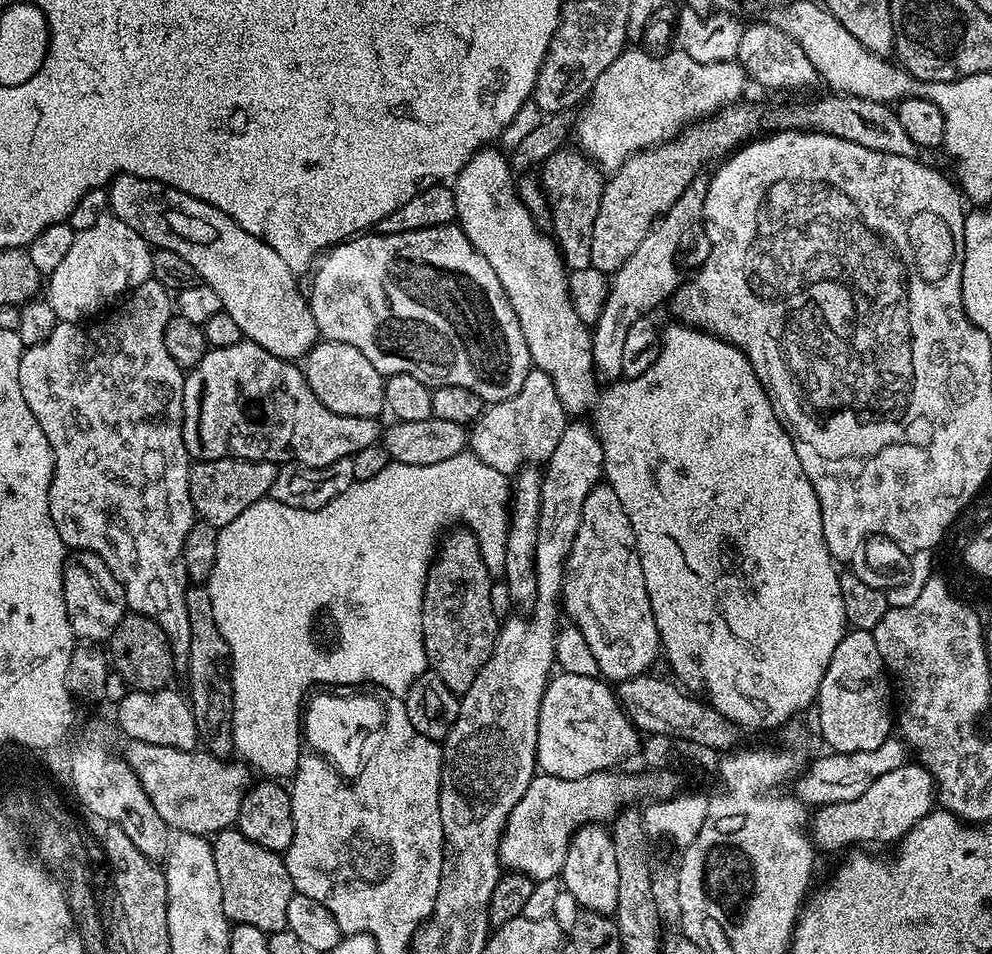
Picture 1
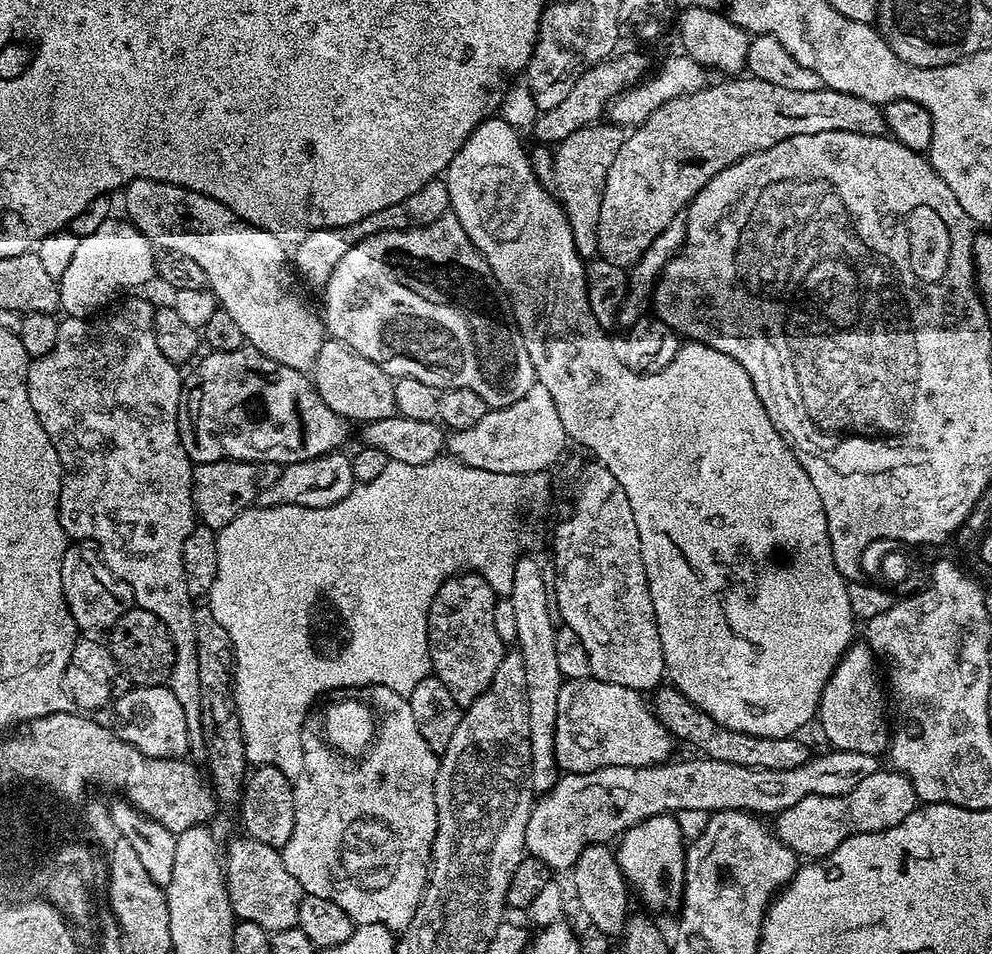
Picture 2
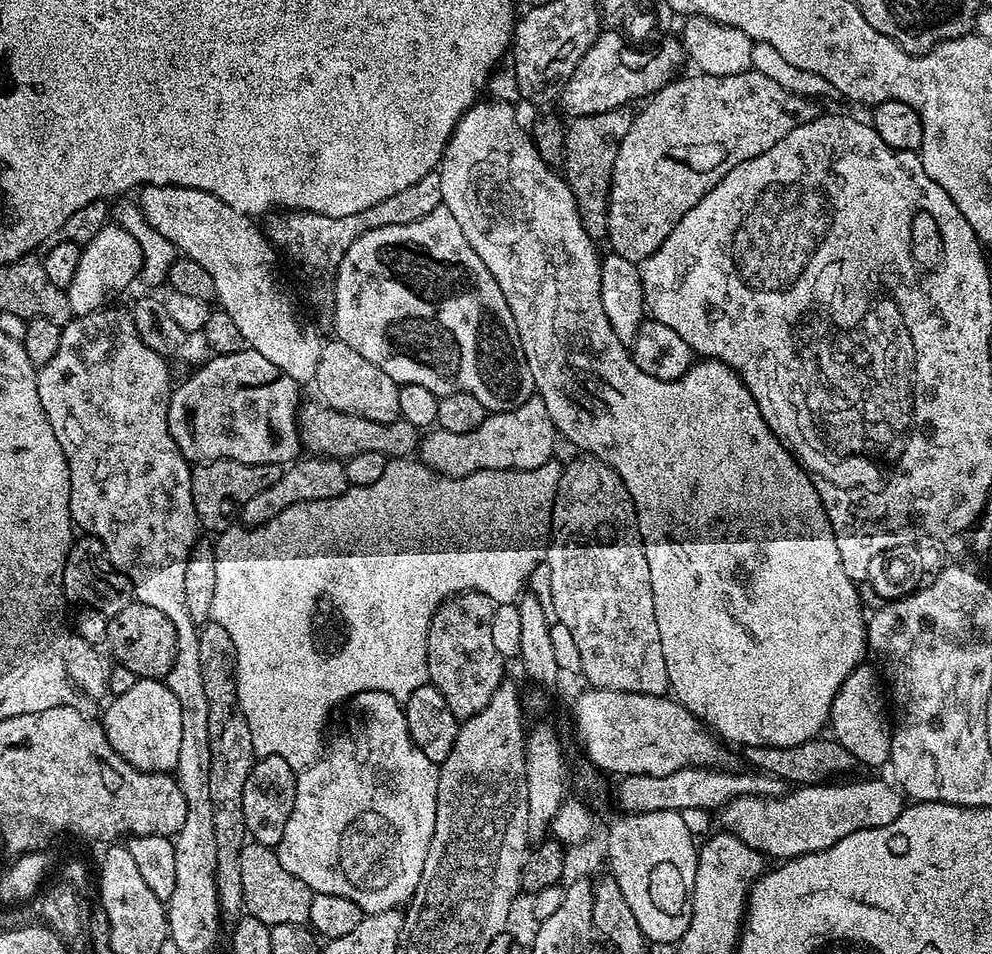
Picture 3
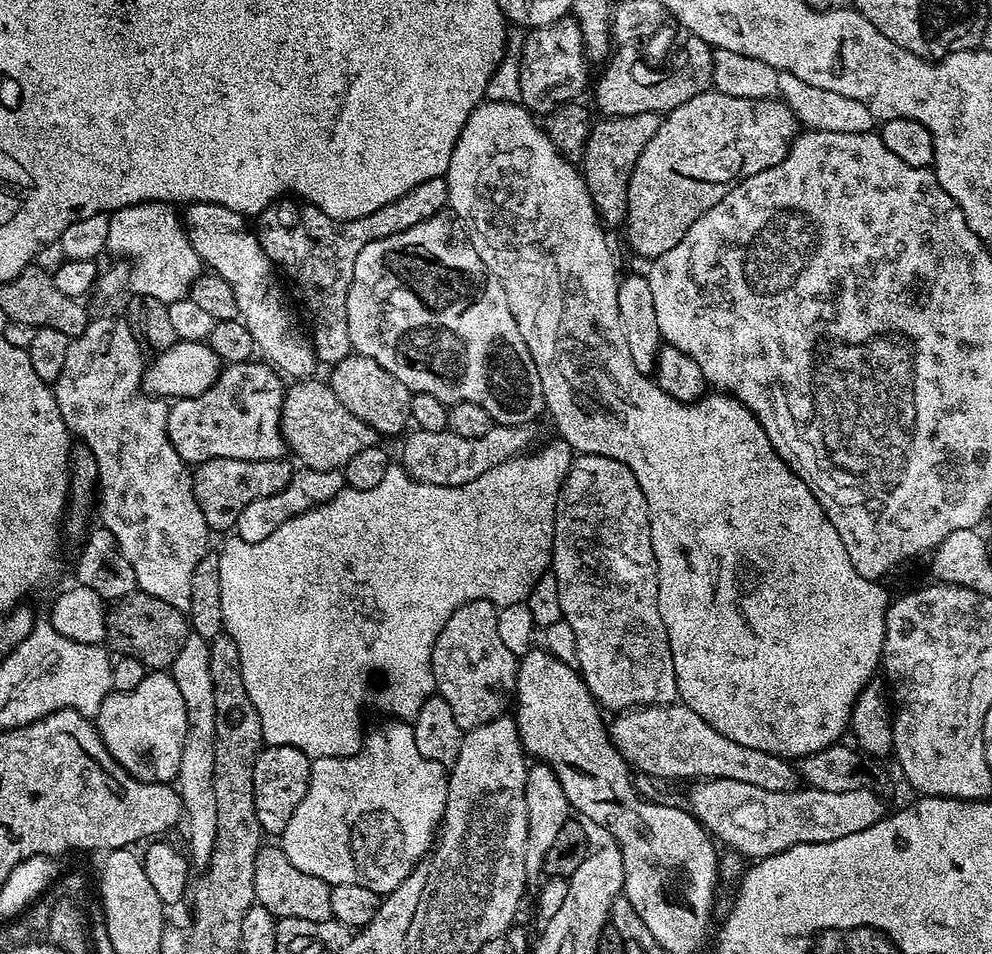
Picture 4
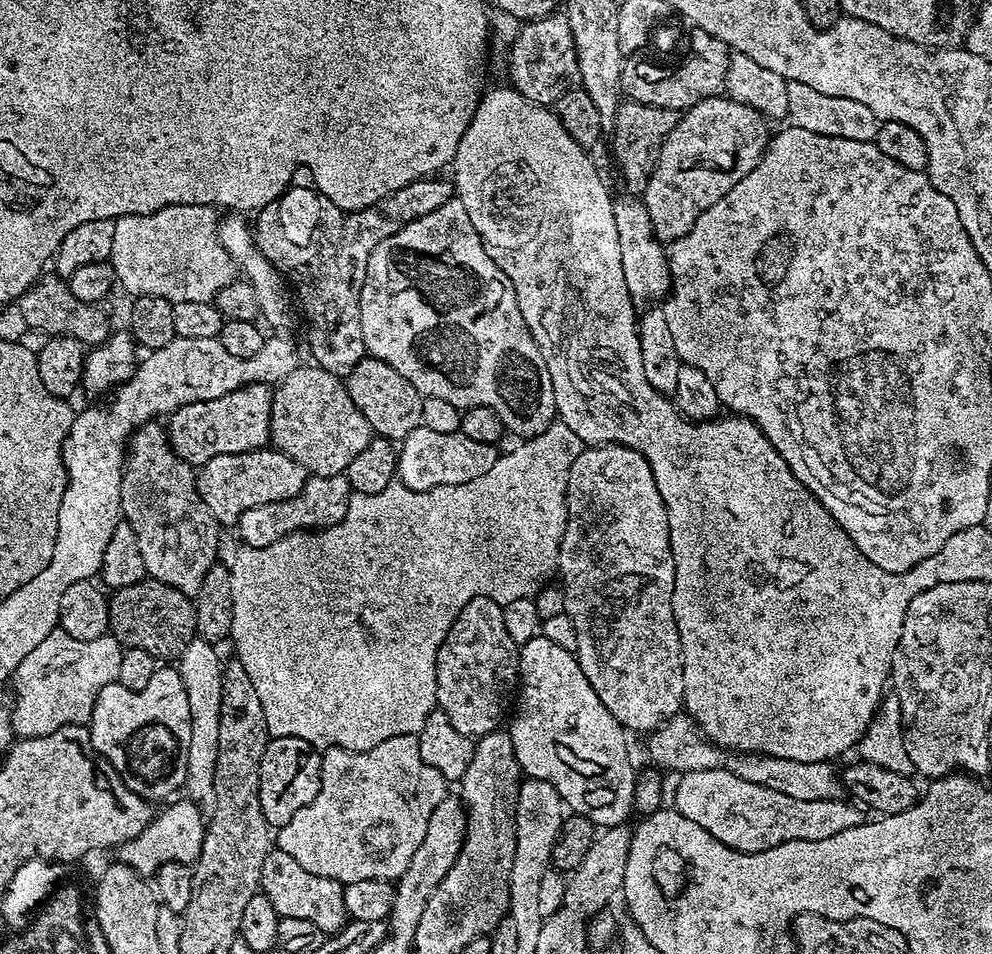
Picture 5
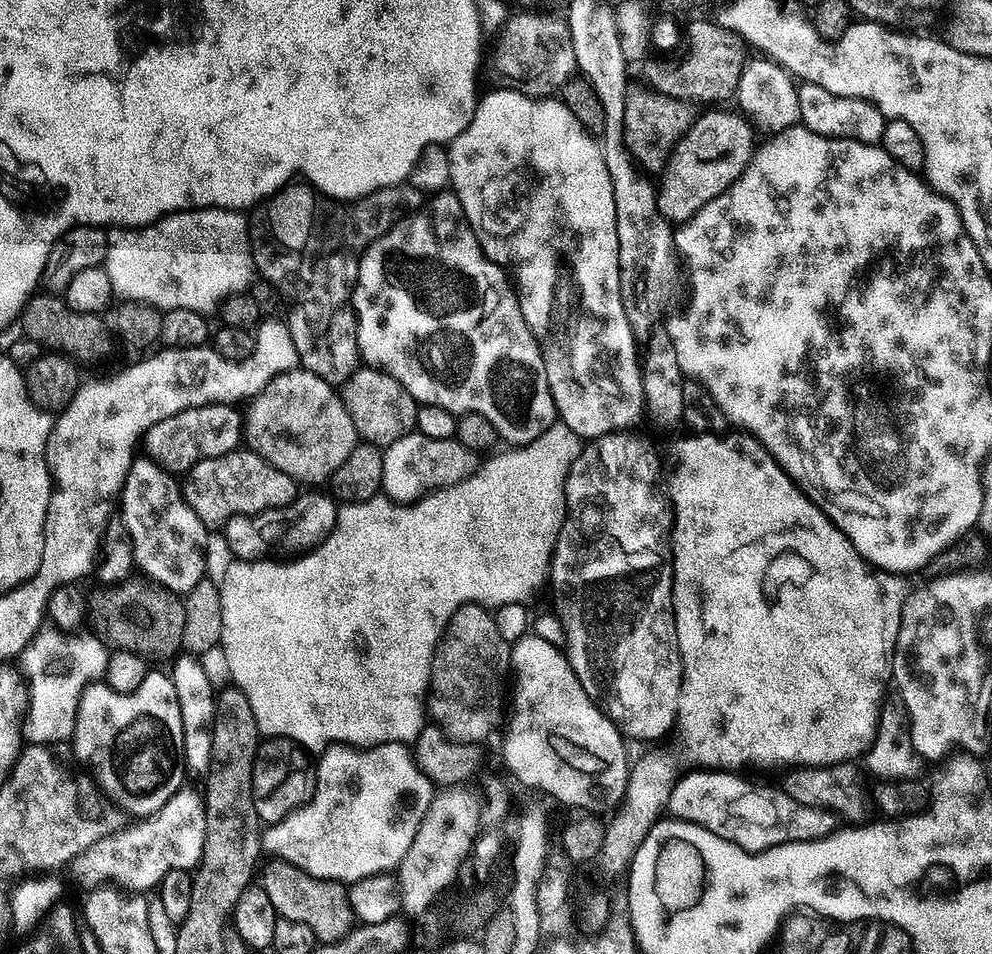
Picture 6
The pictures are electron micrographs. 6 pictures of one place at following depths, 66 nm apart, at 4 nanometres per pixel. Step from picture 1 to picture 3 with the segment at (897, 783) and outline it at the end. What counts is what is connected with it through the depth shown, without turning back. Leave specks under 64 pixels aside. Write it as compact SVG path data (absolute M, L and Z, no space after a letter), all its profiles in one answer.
M852 780L849 784L836 784L838 782L825 782L806 786L796 786L783 796L739 796L719 809L718 820L725 829L731 832L746 846L757 848L765 857L777 856L777 861L783 862L794 856L821 852L834 842L842 842L842 838L850 838L858 830L890 826L898 814L906 806L905 797L895 783L887 784L884 780Z

